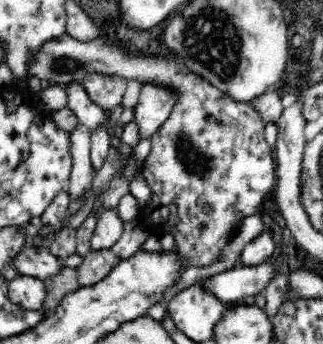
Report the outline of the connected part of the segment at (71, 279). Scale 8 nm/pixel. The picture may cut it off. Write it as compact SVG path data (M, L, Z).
M63 266L56 274L43 280L46 287L46 298L40 308L42 314L50 314L57 309L67 294L76 292L81 284L77 279L77 269Z

